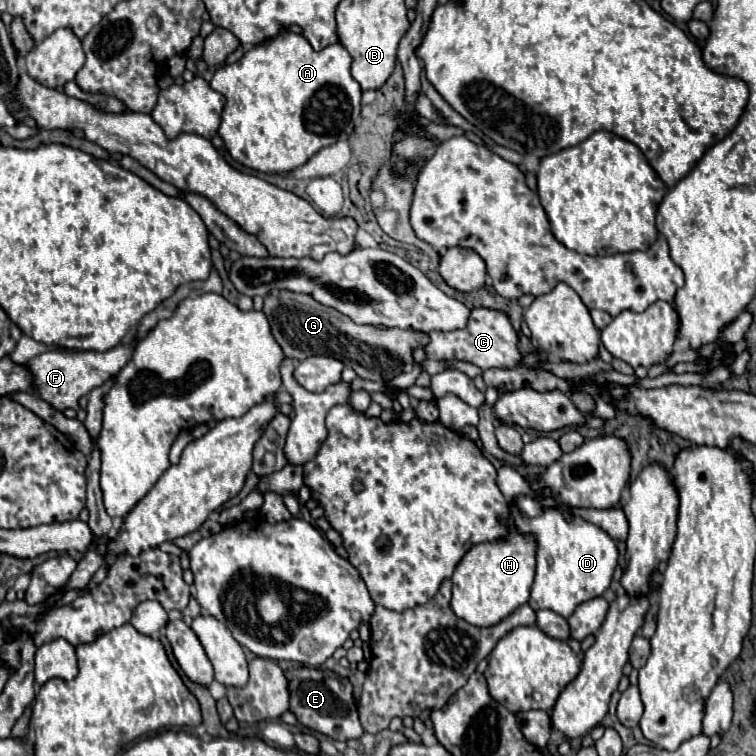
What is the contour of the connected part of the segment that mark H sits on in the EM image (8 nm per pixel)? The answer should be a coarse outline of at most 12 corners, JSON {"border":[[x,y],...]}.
{"border":[[517,531],[473,545],[451,607],[491,627],[527,603],[537,539]]}

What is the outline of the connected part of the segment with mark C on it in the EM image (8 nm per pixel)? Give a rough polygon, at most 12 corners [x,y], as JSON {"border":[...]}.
{"border":[[471,309],[457,331],[429,331],[427,359],[483,371],[519,363],[507,313]]}

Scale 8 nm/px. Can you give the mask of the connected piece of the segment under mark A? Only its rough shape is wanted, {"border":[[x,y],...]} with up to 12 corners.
{"border":[[303,35],[219,67],[231,157],[283,173],[347,139],[353,59]]}

